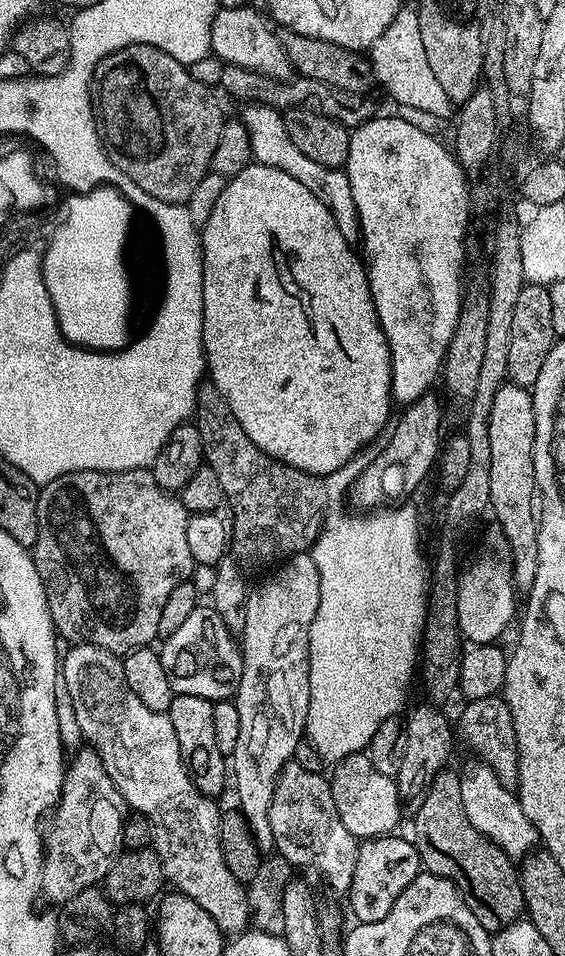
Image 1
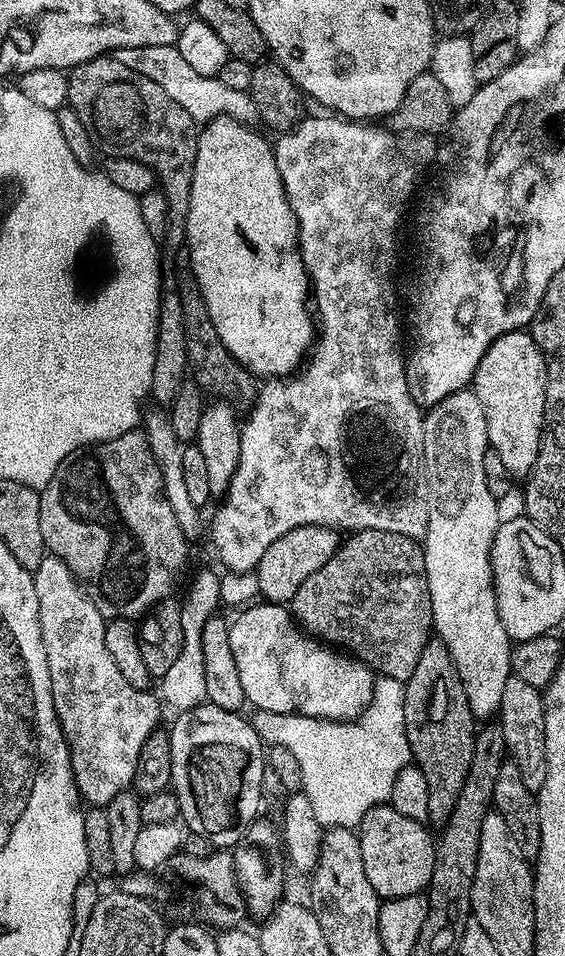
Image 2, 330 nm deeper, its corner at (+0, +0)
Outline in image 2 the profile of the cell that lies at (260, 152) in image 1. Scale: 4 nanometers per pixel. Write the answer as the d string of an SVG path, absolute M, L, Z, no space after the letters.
M175 43L166 46L120 48L114 53L114 58L122 62L122 66L134 70L134 74L142 74L150 78L150 82L158 82L158 86L162 86L162 90L166 90L166 94L170 94L170 98L174 98L174 102L178 102L178 106L182 106L182 110L186 110L186 114L190 114L190 118L197 125L209 124L219 116L229 116L246 125L251 125L257 119L256 107L248 91L226 86L217 75L206 77L205 74L198 74L198 70L194 70L182 58Z

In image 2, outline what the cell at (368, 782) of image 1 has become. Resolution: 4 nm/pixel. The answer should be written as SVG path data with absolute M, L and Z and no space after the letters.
M391 803L375 804L360 819L358 835L362 846L362 866L366 870L366 879L379 894L381 901L394 898L406 898L410 894L421 894L427 889L436 865L436 840L427 832L424 824L414 822L414 818L406 818L392 808Z

